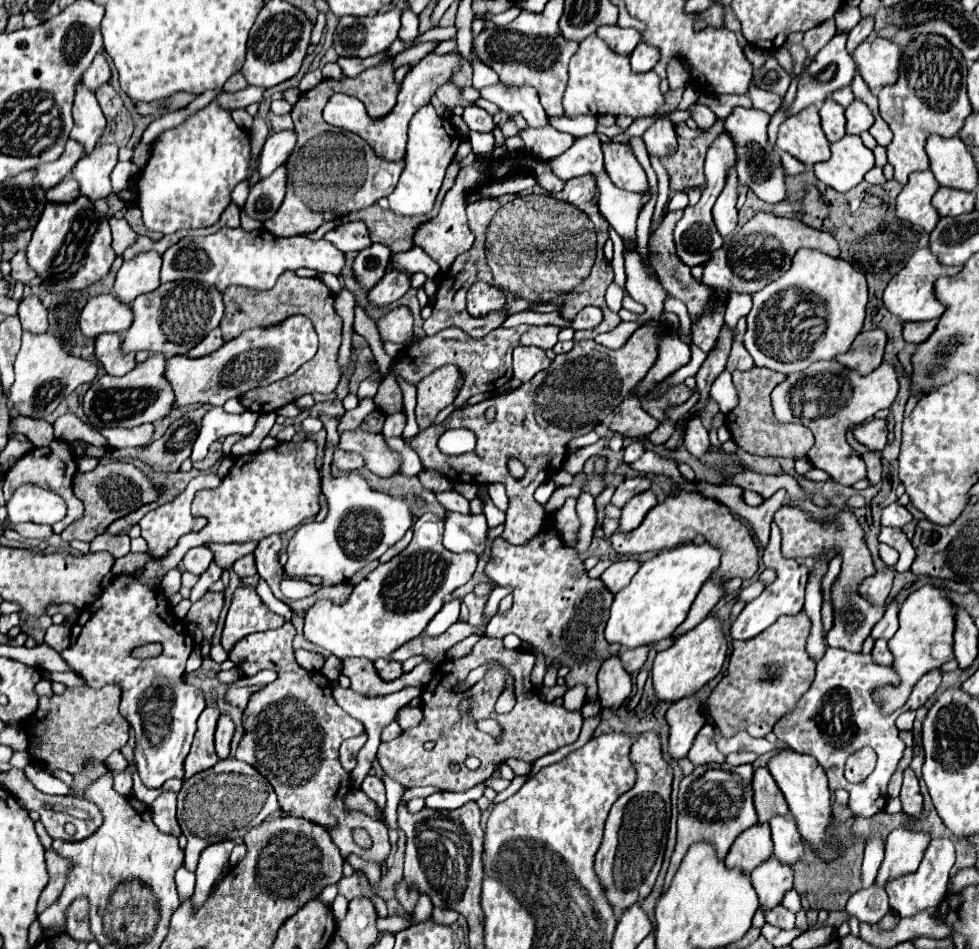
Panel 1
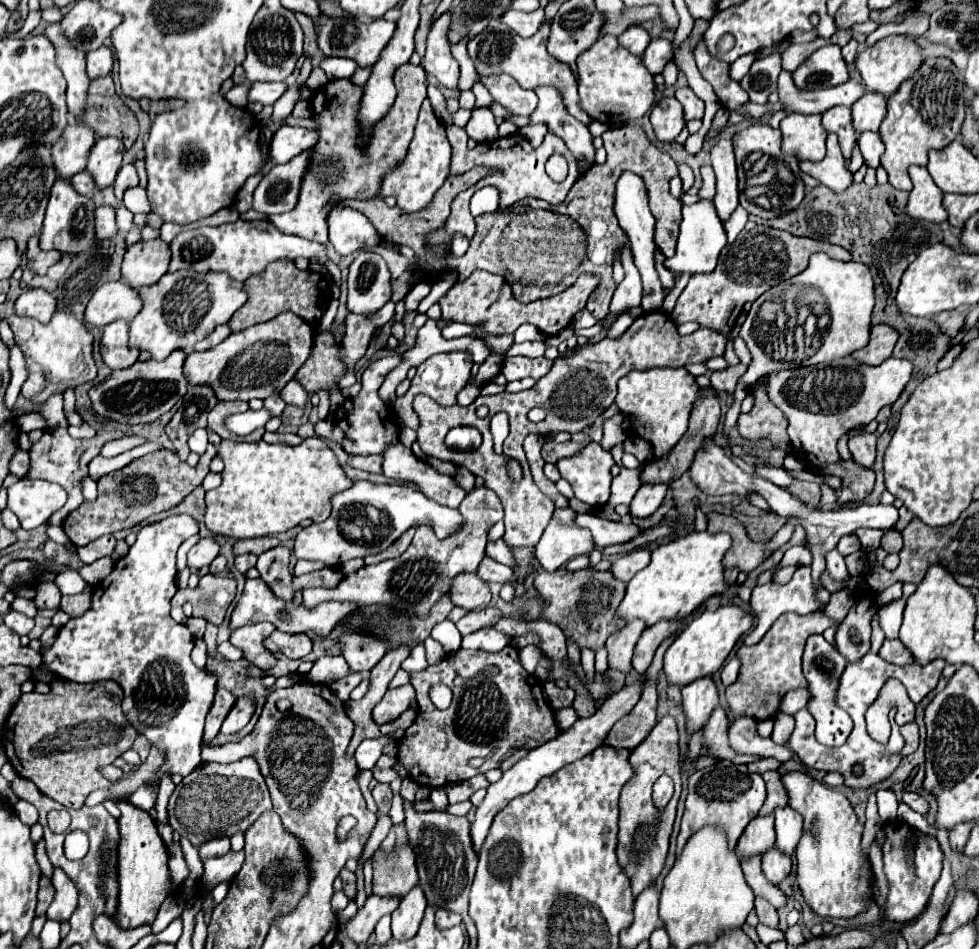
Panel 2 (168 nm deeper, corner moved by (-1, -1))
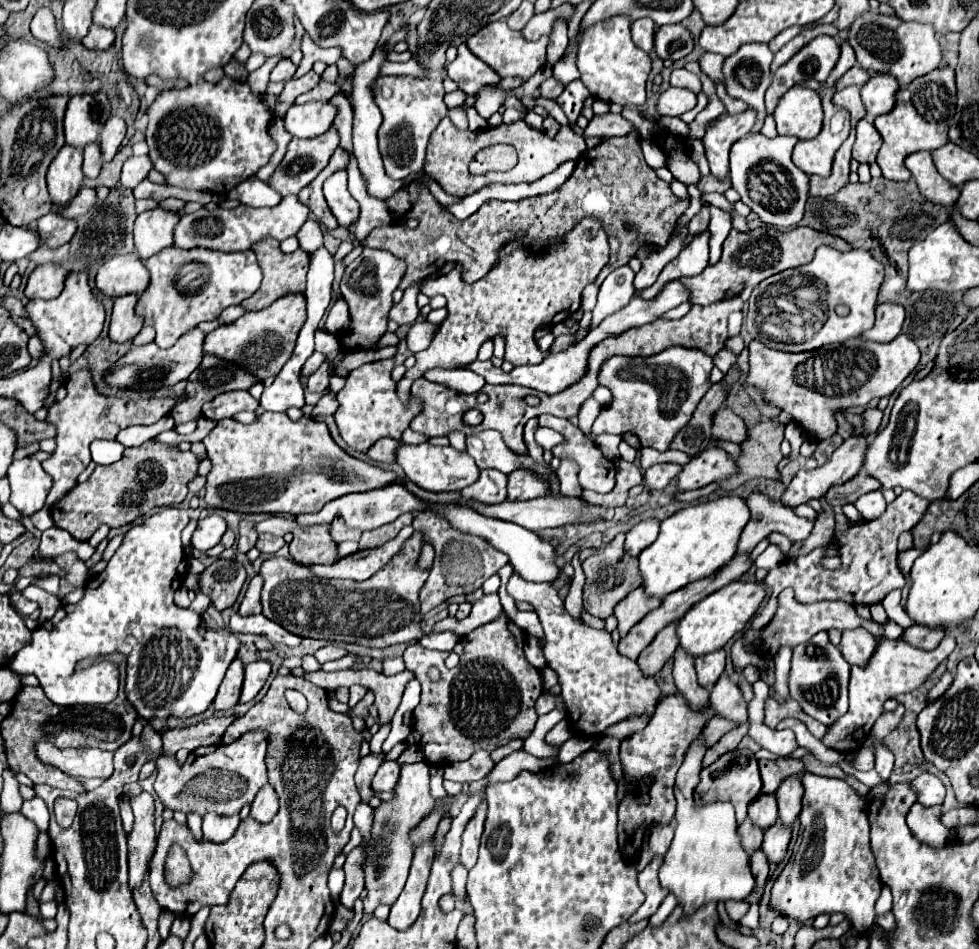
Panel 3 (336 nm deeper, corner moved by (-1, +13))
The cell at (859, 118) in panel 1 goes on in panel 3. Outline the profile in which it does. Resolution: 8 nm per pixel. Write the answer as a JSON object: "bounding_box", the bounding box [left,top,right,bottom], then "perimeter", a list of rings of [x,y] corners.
{"bounding_box":[861,74,899,120],"perimeter":[[[887,74],[873,76],[861,88],[861,98],[867,108],[867,118],[873,120],[875,116],[891,112],[897,92],[899,92],[899,84],[895,76],[887,76]]]}

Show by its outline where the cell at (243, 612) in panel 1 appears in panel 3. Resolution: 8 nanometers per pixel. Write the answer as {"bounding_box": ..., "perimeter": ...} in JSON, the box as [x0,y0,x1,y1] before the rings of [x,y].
{"bounding_box":[259,532,429,648],"perimeter":[[[415,532],[411,540],[403,544],[401,552],[387,564],[387,568],[381,568],[381,572],[363,582],[317,578],[313,572],[309,572],[309,566],[287,558],[269,558],[263,562],[259,572],[265,580],[261,592],[263,616],[301,638],[315,638],[325,642],[387,648],[393,644],[419,640],[419,590],[429,576],[429,570],[423,570],[417,564],[423,544],[423,534]]]}

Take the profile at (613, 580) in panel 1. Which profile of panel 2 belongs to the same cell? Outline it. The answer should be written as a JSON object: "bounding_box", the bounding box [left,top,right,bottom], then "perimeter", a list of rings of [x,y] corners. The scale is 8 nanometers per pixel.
{"bounding_box":[611,548,651,584],"perimeter":[[[647,548],[629,552],[629,554],[625,554],[625,556],[621,556],[619,560],[613,562],[611,572],[613,572],[613,576],[617,580],[621,580],[621,582],[627,584],[639,570],[643,570],[649,564],[649,556],[651,556],[651,552]]]}

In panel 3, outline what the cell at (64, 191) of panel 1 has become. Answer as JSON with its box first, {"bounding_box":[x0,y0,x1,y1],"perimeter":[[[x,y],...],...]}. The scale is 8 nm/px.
{"bounding_box":[83,142,101,178],"perimeter":[[[97,142],[93,144],[87,144],[83,148],[85,152],[85,160],[83,160],[83,174],[87,178],[97,178],[99,176],[99,170],[101,170],[101,148],[97,148]]]}

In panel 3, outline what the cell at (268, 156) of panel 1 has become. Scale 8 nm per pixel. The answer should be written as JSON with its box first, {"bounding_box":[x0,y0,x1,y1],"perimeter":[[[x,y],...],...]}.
{"bounding_box":[285,100,337,138],"perimeter":[[[319,100],[319,102],[305,102],[301,106],[295,104],[293,108],[289,108],[289,112],[285,116],[285,128],[297,138],[315,138],[315,136],[325,134],[331,128],[335,114],[337,114],[337,106],[333,106],[331,102],[323,102],[323,100]]]}

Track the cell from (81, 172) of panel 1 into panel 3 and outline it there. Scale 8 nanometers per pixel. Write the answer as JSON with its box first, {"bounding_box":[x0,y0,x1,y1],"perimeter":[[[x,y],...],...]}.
{"bounding_box":[99,116,127,162],"perimeter":[[[111,116],[105,122],[103,132],[99,136],[99,144],[101,144],[101,152],[103,152],[103,162],[113,160],[113,156],[121,148],[125,132],[127,132],[127,126],[125,126],[125,120],[121,120],[121,116]]]}

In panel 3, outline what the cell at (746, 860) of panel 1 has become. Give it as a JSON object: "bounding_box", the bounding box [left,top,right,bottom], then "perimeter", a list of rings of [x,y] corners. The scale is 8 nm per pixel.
{"bounding_box":[749,794,777,828],"perimeter":[[[761,794],[753,804],[749,804],[749,818],[759,826],[759,828],[769,828],[777,820],[777,802],[775,794]]]}

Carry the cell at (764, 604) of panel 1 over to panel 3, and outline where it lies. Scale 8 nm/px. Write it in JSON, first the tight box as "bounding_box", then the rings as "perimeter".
{"bounding_box":[751,490,929,630],"perimeter":[[[905,490],[891,504],[887,504],[887,510],[879,518],[835,532],[829,544],[837,546],[837,556],[841,558],[841,566],[837,570],[827,570],[821,566],[821,560],[825,558],[825,550],[829,544],[815,548],[805,556],[785,558],[785,562],[769,570],[765,578],[765,586],[771,588],[771,598],[765,604],[765,608],[753,618],[751,626],[761,630],[773,620],[777,612],[777,598],[785,588],[793,588],[795,600],[803,604],[821,602],[821,600],[843,600],[853,606],[859,606],[859,604],[873,606],[883,602],[883,598],[891,590],[903,590],[905,576],[901,574],[897,564],[897,554],[899,554],[897,540],[903,532],[909,532],[919,524],[927,506],[929,506],[929,500],[925,500],[923,496],[917,496],[915,492]]]}

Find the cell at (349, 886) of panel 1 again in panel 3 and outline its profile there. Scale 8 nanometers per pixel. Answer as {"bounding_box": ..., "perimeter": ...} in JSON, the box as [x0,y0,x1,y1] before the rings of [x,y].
{"bounding_box":[373,760,399,792],"perimeter":[[[385,760],[375,778],[373,778],[373,788],[379,792],[392,792],[397,784],[397,778],[399,778],[399,764],[395,760]]]}

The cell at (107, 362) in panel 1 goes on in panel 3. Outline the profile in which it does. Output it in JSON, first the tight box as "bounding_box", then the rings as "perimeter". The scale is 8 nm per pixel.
{"bounding_box":[109,294,143,344],"perimeter":[[[125,294],[115,300],[111,324],[109,324],[109,338],[113,342],[119,342],[119,344],[129,342],[143,328],[143,320],[135,312],[137,300],[139,298],[133,294]]]}

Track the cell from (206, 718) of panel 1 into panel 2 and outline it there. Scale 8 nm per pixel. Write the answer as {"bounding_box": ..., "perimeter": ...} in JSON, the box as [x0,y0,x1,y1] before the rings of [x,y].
{"bounding_box":[203,688,235,744],"perimeter":[[[225,688],[217,690],[217,694],[215,694],[215,702],[213,702],[213,706],[211,706],[209,714],[207,714],[207,720],[205,720],[203,744],[209,744],[209,742],[219,734],[219,728],[221,728],[225,716],[229,714],[233,702],[235,702],[235,698],[233,698],[233,694],[231,694],[229,690],[225,690]]]}

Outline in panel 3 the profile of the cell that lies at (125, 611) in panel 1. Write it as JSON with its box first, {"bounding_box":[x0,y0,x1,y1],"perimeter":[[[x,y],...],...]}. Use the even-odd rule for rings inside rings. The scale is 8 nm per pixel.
{"bounding_box":[9,508,241,720],"perimeter":[[[165,508],[149,516],[143,524],[133,526],[125,536],[105,572],[97,574],[85,586],[85,596],[79,604],[63,604],[57,614],[33,630],[31,642],[23,646],[9,662],[13,672],[35,674],[41,682],[45,696],[59,706],[94,705],[105,706],[115,700],[119,690],[119,668],[111,660],[99,660],[89,668],[73,670],[81,658],[97,658],[111,652],[127,656],[127,700],[135,706],[137,714],[145,720],[155,716],[193,716],[207,710],[215,700],[217,688],[235,660],[241,640],[237,636],[221,636],[213,632],[201,618],[201,614],[179,608],[173,602],[173,594],[181,588],[187,576],[187,556],[181,546],[181,530],[187,526],[189,516],[181,508]],[[199,626],[205,626],[205,636],[199,634]]]}

